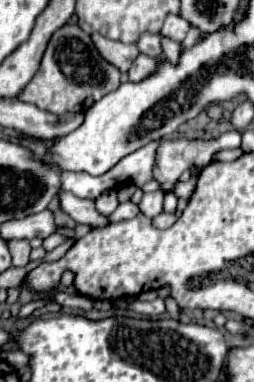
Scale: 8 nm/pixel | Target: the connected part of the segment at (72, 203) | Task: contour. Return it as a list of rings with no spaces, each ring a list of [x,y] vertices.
[[[61,190],[57,194],[59,198],[59,206],[65,214],[69,214],[77,224],[89,224],[93,228],[99,228],[99,226],[105,226],[109,220],[105,216],[101,216],[97,210],[95,210],[95,202],[93,200],[81,200],[77,196],[73,196],[71,192],[65,192]]]

